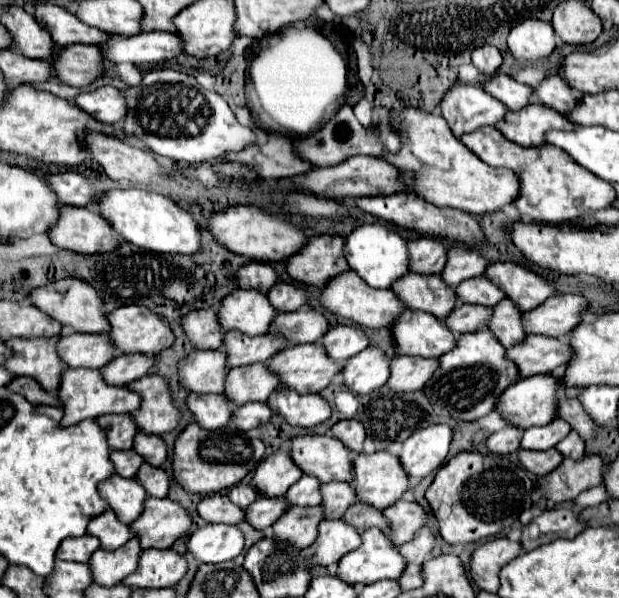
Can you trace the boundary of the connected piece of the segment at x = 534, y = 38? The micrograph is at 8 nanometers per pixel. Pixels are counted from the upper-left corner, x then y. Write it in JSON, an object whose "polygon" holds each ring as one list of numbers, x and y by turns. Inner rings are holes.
{"polygon":[[526,19,518,23,508,35,508,49,518,61,540,61,552,55,554,29,536,19]]}

